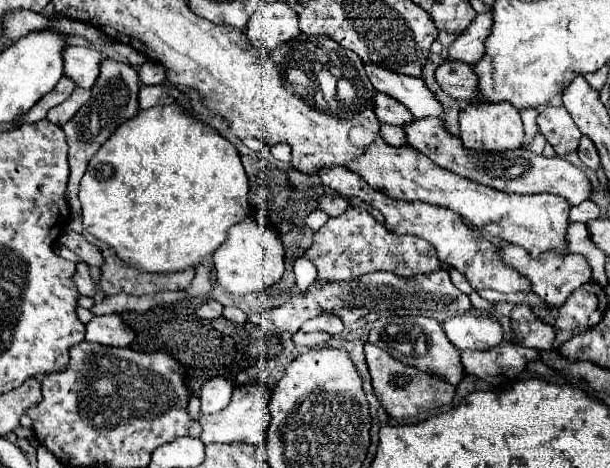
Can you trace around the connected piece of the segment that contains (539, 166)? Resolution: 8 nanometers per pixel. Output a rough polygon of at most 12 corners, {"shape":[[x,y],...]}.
{"shape":[[442,118],[404,126],[440,168],[512,194],[578,206],[590,182],[564,158],[528,148],[472,152]]}

